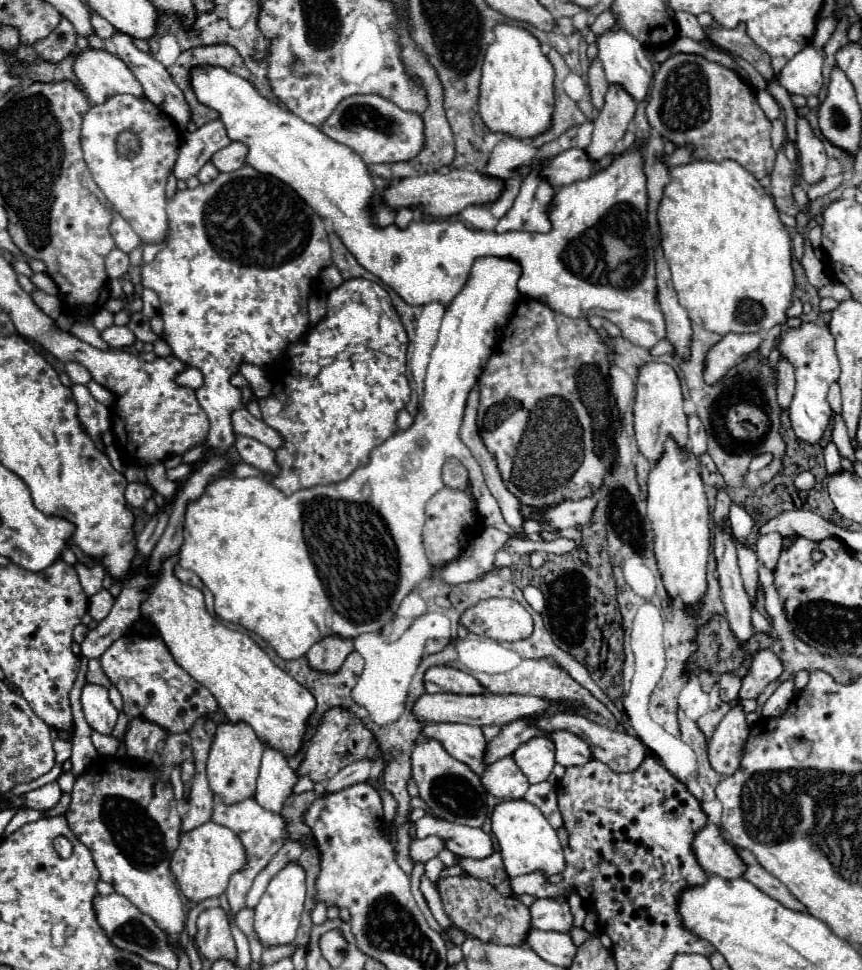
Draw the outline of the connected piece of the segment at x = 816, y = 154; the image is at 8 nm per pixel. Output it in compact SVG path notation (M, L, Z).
M797 117L797 151L801 175L807 183L817 183L823 177L827 155L821 139L813 133L809 121L805 117Z

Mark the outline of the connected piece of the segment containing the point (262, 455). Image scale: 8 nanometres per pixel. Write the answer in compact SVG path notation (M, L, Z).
M237 435L235 437L235 449L237 449L237 453L241 453L241 459L245 463L257 467L263 473L277 473L273 449L269 449L263 443L259 443L257 439L245 437L245 435Z

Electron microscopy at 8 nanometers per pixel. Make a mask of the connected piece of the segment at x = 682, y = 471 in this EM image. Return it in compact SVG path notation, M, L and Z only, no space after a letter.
M667 437L663 453L647 477L647 517L655 533L657 565L669 595L687 607L697 607L699 597L707 591L705 573L711 553L709 505L697 467L699 459L687 447L677 445L673 437Z

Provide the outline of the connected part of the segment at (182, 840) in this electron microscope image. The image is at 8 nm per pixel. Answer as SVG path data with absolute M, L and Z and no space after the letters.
M207 821L191 831L183 831L179 835L179 847L171 855L171 873L179 883L181 893L191 899L193 903L199 903L207 897L219 897L227 889L229 877L239 871L245 863L245 849L239 841L239 837L213 821Z

